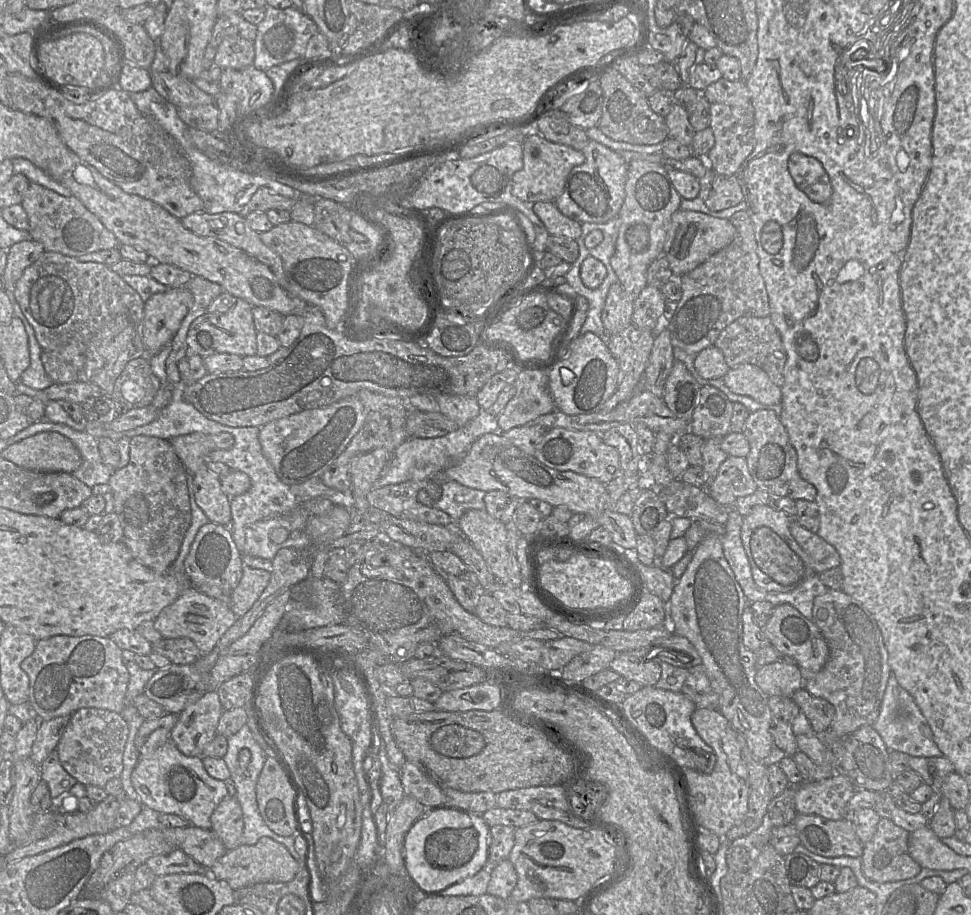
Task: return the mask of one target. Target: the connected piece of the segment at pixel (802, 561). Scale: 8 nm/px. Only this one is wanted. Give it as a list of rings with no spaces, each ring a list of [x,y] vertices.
[[[756,505],[743,517],[741,540],[751,567],[755,584],[766,592],[791,592],[815,572],[807,553],[790,532],[793,518],[769,505]]]

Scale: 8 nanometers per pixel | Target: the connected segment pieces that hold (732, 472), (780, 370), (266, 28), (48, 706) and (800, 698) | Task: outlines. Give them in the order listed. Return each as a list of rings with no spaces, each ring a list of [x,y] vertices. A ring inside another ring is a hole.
[[[728,456],[706,490],[719,505],[731,507],[736,499],[753,494],[758,487],[748,470],[746,459]]]
[[[769,316],[739,317],[719,334],[714,346],[719,348],[730,369],[744,363],[763,369],[780,388],[784,385],[784,366],[787,355],[781,337]]]
[[[266,5],[265,9],[265,17],[257,26],[253,62],[256,69],[264,72],[273,66],[304,58],[308,41],[319,32],[316,23],[308,15],[294,7],[276,9]]]
[[[56,635],[37,641],[33,653],[21,663],[21,668],[29,677],[28,702],[38,718],[50,720],[72,715],[82,708],[98,708],[121,714],[125,708],[125,697],[130,680],[122,652],[109,637]]]
[[[805,688],[796,691],[791,699],[805,714],[815,734],[822,735],[829,729],[835,717],[835,708],[830,702],[812,696]]]

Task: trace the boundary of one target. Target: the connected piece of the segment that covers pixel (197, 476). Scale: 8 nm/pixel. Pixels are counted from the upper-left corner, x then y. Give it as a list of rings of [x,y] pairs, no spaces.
[[[206,463],[192,476],[192,479],[196,503],[209,522],[229,527],[230,502],[222,490],[219,476],[212,472]]]

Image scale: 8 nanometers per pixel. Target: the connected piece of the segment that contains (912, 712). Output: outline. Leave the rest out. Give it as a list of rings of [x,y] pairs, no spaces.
[[[892,671],[887,682],[879,716],[872,727],[890,751],[899,751],[914,757],[940,757],[943,755],[914,698],[901,687]]]

